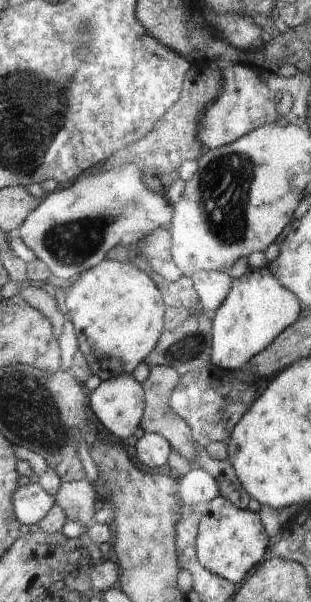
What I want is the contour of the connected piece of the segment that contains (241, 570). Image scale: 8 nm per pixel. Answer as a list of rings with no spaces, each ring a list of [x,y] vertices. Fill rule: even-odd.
[[[221,495],[214,498],[212,502],[207,502],[203,506],[200,513],[202,519],[202,527],[198,527],[198,553],[197,558],[202,559],[202,567],[214,571],[214,575],[222,576],[224,579],[229,579],[232,583],[244,581],[244,577],[248,575],[248,571],[262,563],[266,549],[268,549],[268,535],[262,525],[261,517],[258,513],[251,511],[248,508],[240,509],[235,506],[230,500]]]

